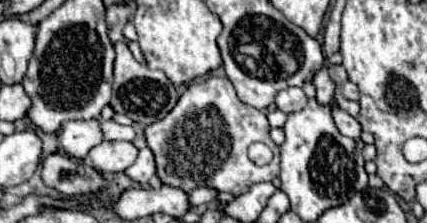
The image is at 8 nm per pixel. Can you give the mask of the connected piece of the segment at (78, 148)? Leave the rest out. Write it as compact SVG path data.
M88 119L88 121L64 121L58 139L62 149L70 157L84 159L92 147L96 147L102 141L102 129L98 119Z

